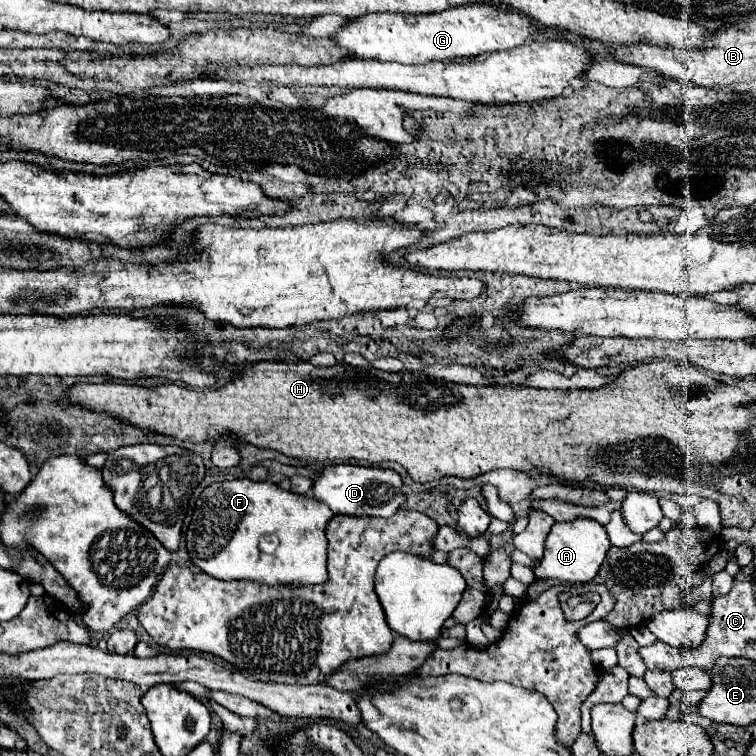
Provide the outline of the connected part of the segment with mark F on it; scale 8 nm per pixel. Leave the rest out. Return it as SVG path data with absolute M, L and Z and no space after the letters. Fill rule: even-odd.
M234 479L208 485L198 497L192 513L192 521L186 531L186 549L192 563L212 575L216 579L234 581L234 579L250 579L266 585L318 585L328 581L326 571L326 525L334 517L330 507L312 497L296 495L292 491L284 491L268 481L250 481L250 479ZM266 535L274 535L278 545L272 555L262 553L260 539Z

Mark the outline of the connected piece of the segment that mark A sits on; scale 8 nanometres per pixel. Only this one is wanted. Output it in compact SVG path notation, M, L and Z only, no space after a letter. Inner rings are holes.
M574 519L570 523L554 523L544 545L544 557L534 569L536 579L558 579L564 583L588 583L596 577L606 551L610 549L608 535L602 525L592 519Z

